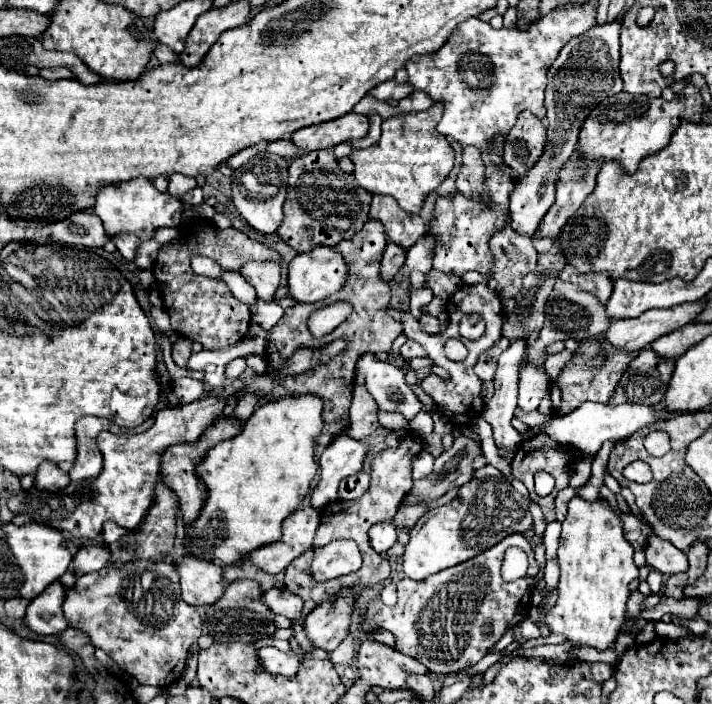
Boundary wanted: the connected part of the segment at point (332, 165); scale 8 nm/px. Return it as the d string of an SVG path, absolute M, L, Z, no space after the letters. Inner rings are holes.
M311 151L293 159L289 165L289 185L283 207L285 219L277 233L299 253L305 253L317 245L337 245L339 241L353 237L365 221L369 221L369 203L371 195L355 183L353 175L341 171L331 151ZM329 215L335 219L323 219Z

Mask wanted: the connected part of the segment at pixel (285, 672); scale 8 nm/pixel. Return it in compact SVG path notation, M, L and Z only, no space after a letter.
M263 647L259 649L259 665L261 669L265 669L265 673L293 679L299 667L299 659L295 653L283 653L275 647Z

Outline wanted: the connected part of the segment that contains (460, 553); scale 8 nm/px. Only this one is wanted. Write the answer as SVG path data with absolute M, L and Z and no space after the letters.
M471 479L457 491L457 497L449 505L431 509L409 531L409 543L403 553L403 573L409 579L421 581L487 551L511 533L525 533L531 525L533 519L527 503L513 485L497 479Z

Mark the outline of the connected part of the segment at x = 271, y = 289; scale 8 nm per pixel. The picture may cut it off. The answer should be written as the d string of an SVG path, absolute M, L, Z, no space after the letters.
M271 261L263 263L247 263L241 267L241 275L245 277L247 283L251 283L259 295L259 299L271 303L275 301L275 293L281 283L281 267Z

